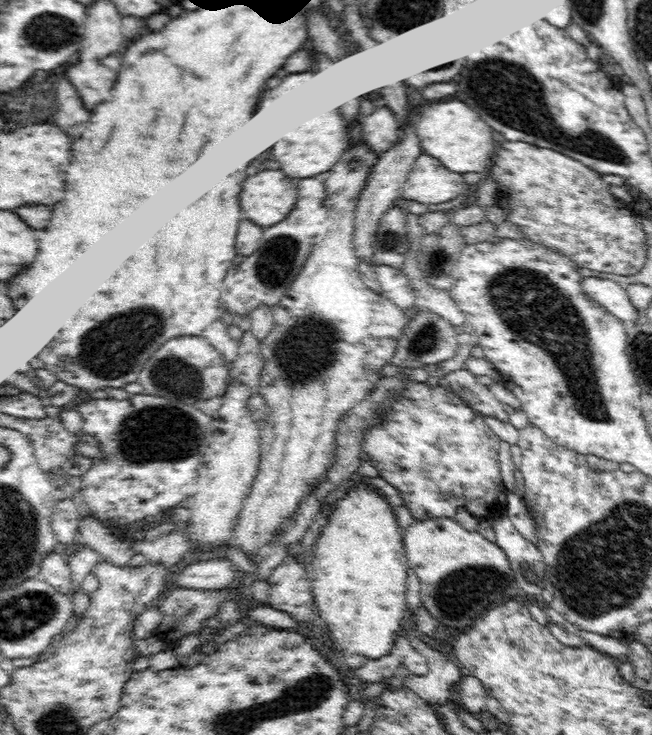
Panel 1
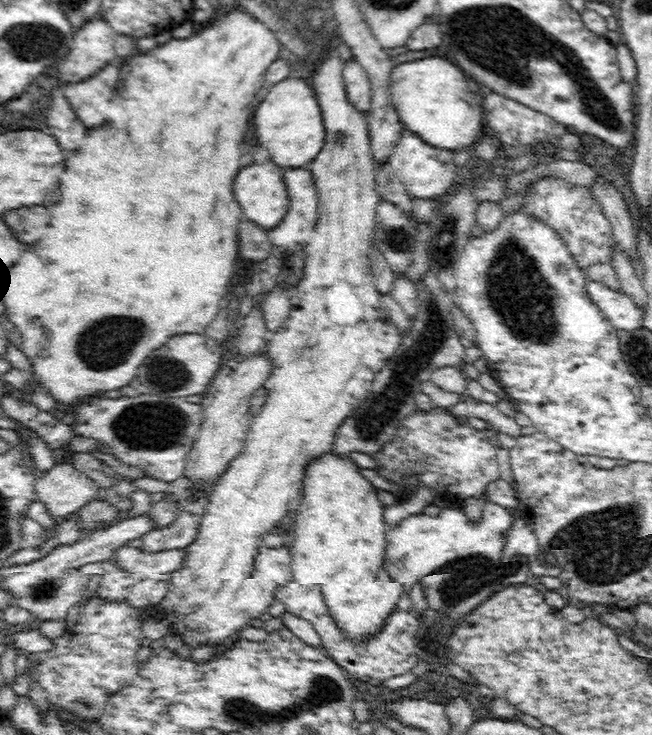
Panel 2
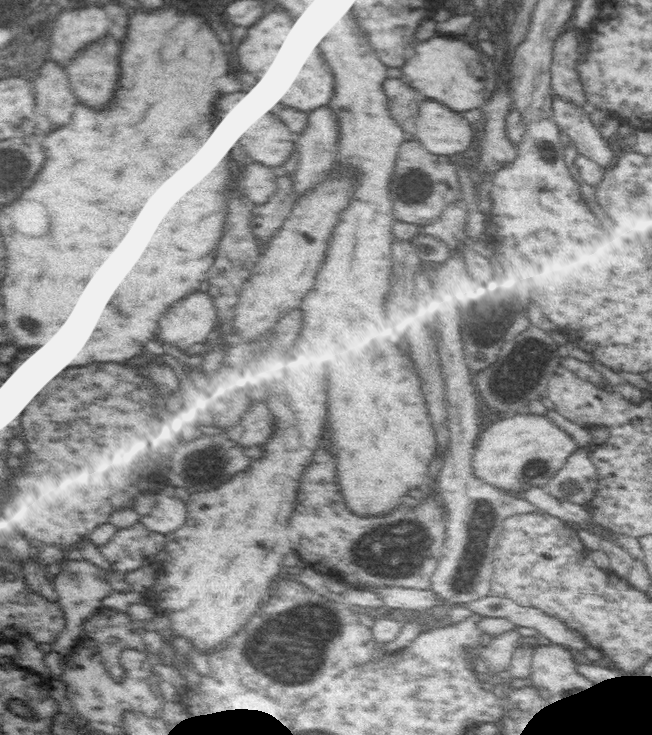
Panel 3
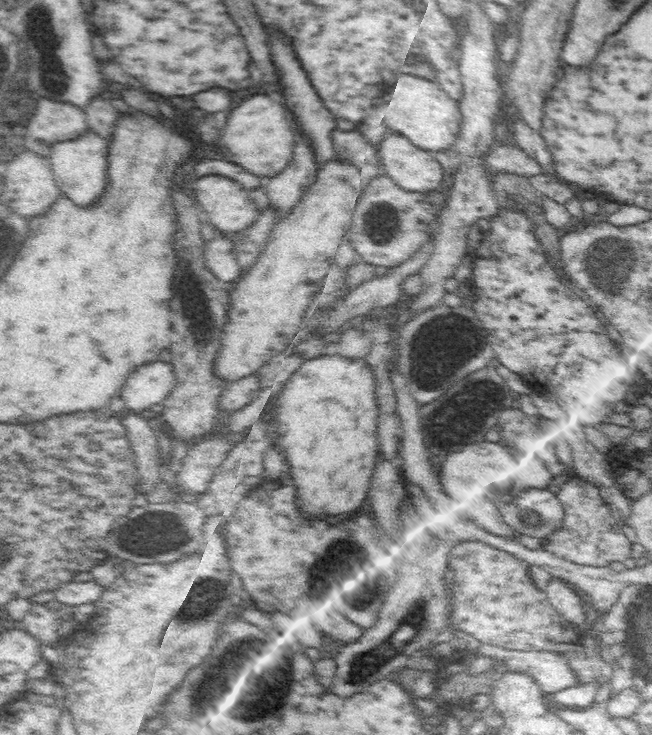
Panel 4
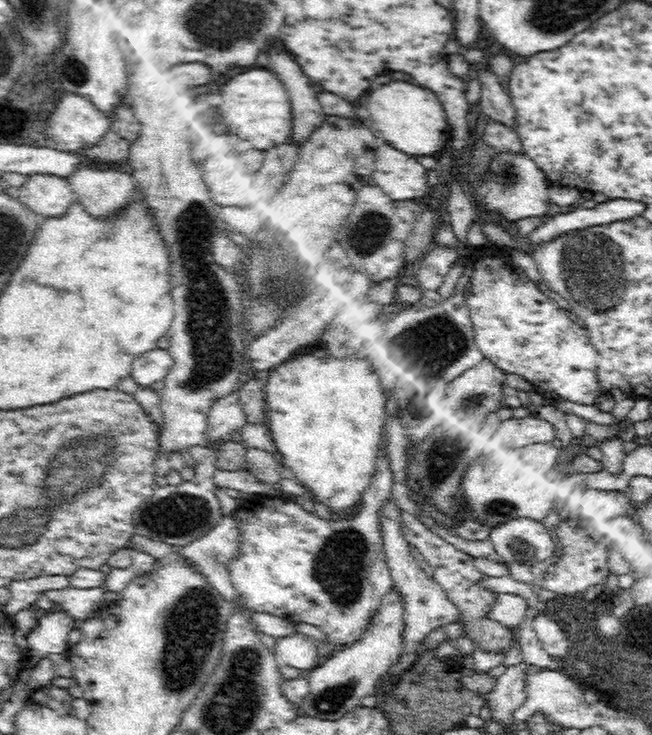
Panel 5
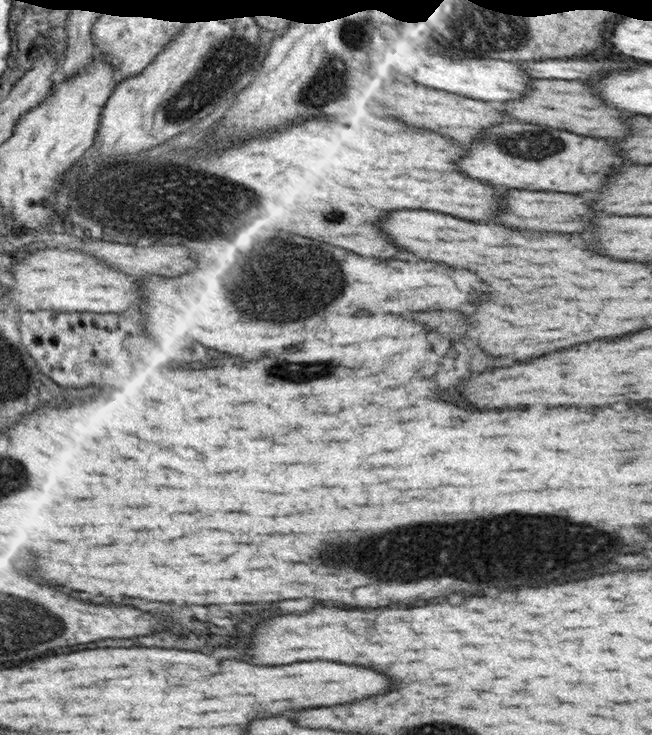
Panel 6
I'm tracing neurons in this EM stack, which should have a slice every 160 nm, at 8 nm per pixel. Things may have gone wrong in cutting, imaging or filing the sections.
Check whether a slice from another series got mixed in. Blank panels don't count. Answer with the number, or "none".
6

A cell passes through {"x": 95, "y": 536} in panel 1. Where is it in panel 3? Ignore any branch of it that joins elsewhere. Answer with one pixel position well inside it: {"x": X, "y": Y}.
{"x": 169, "y": 514}

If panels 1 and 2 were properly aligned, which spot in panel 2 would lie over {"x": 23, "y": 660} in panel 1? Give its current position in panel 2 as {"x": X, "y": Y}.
{"x": 52, "y": 631}

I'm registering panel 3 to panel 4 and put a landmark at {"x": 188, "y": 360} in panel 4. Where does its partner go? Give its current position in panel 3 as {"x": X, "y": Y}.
{"x": 215, "y": 292}

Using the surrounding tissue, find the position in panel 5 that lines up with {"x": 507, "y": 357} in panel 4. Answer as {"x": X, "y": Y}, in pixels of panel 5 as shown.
{"x": 501, "y": 364}

